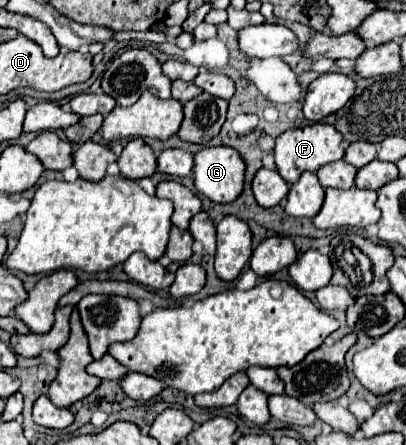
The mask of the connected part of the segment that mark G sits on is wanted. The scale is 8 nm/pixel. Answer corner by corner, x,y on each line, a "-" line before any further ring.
208,146
194,156
194,186
200,196
218,204
236,200
244,186
246,164
228,146

